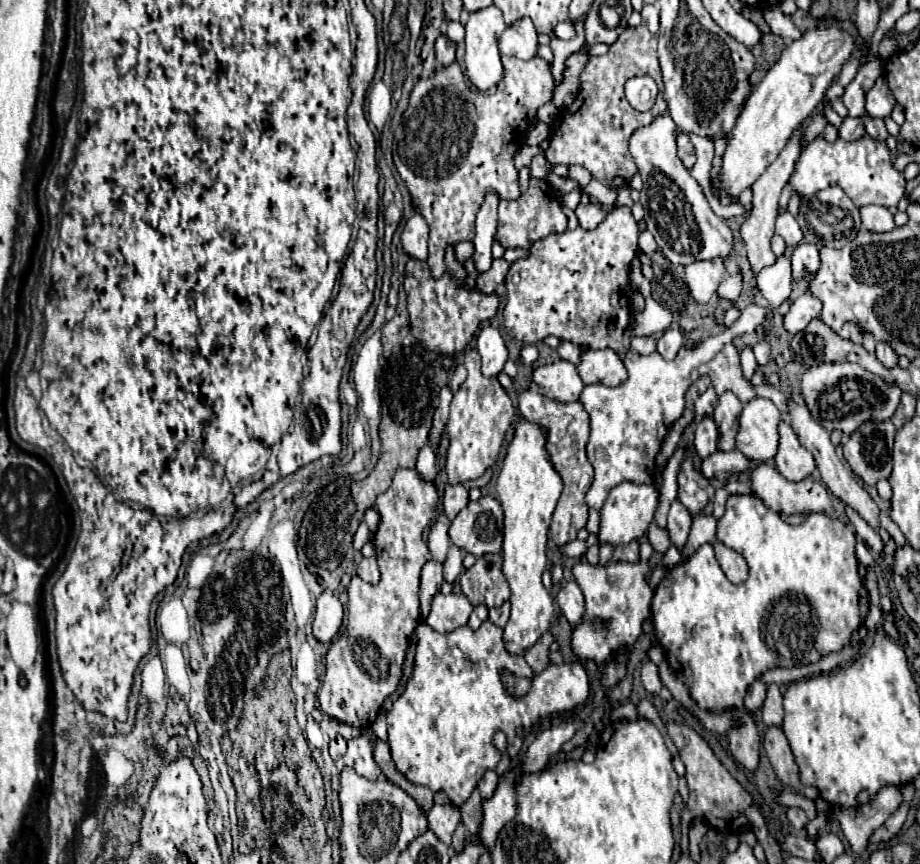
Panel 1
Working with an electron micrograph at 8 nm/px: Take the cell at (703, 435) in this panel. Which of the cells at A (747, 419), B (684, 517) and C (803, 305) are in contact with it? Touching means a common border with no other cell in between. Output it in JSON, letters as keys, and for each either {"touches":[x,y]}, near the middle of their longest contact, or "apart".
{"A":"apart","B":"apart","C":"apart"}

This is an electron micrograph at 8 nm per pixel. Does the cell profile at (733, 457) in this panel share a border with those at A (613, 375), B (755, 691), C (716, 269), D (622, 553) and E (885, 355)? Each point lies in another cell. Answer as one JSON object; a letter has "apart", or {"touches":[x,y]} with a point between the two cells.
{"A":"apart","B":"apart","C":"apart","D":"apart","E":"apart"}

